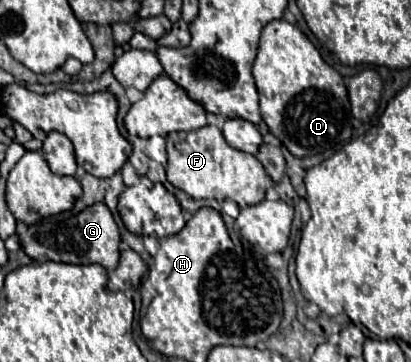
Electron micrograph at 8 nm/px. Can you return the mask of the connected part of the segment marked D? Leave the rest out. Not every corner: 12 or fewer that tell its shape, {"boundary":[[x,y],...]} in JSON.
{"boundary":[[285,19],[263,27],[253,77],[291,155],[351,141],[343,77]]}

